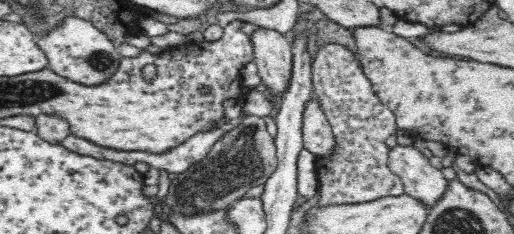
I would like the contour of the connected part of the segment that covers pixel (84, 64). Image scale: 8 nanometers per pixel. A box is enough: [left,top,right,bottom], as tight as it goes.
[34,16,122,85]

